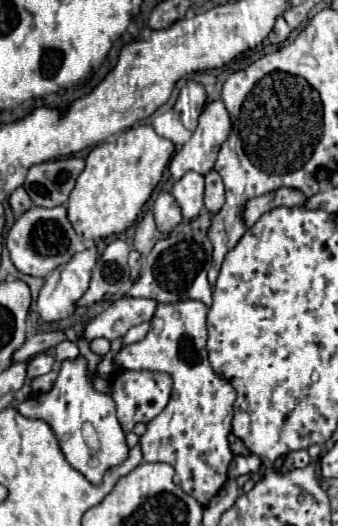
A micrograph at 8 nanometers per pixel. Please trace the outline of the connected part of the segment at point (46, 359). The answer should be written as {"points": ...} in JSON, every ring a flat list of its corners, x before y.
{"points":[[50,354,32,356,32,358,28,360,28,368,26,368,28,380,34,380,34,378,38,378,38,376,50,372,52,366,54,366,54,362,56,362,56,360,54,360,54,356,50,356]]}

